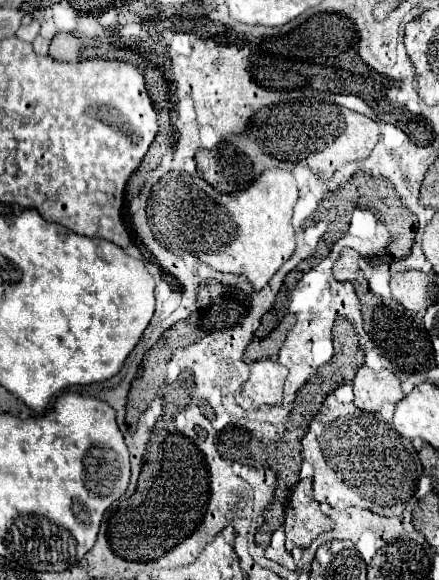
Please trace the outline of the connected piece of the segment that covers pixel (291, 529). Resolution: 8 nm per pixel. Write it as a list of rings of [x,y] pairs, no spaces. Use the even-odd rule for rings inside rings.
[[[312,479],[300,481],[292,493],[292,501],[284,519],[288,553],[294,547],[308,549],[320,533],[330,529],[334,529],[334,521],[320,511],[316,499],[312,497]]]

